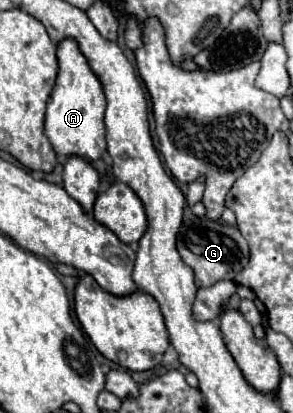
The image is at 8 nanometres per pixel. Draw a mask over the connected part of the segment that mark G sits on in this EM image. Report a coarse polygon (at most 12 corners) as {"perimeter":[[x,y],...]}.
{"perimeter":[[182,223],[176,245],[196,287],[234,279],[250,259],[238,227]]}

